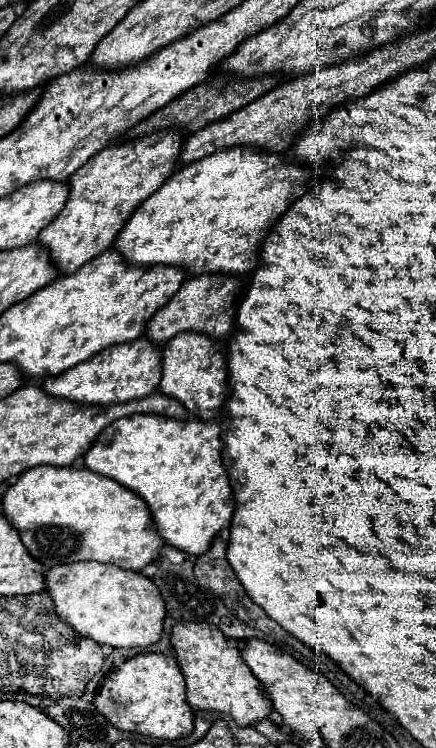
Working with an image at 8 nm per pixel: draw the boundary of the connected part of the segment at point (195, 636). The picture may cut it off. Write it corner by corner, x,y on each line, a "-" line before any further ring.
178,622
170,634
176,660
186,680
186,700
192,708
228,712
236,724
254,726
272,712
272,702
258,678
244,664
240,650
230,648
226,636
206,622

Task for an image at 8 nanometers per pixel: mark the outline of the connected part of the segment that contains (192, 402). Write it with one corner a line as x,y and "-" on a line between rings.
182,332
166,342
162,348
162,378
158,392
170,396
198,420
218,418
224,398
230,394
226,386
226,340
212,340
198,332

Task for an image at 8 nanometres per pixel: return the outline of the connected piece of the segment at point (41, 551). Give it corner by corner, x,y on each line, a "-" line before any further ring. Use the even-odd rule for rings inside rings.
40,466
22,472
2,496
2,514
20,532
30,556
44,568
96,560
138,572
154,562
156,550
164,546
154,534
146,504
118,482
88,468

